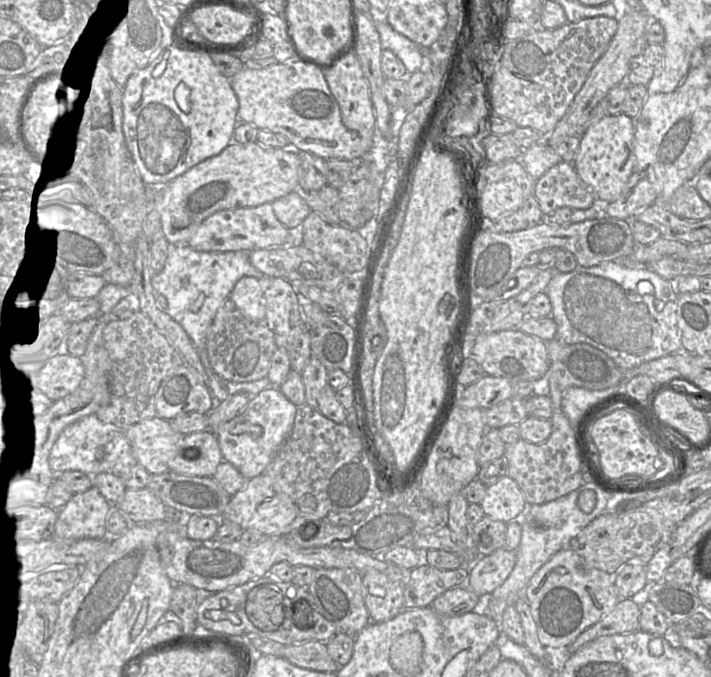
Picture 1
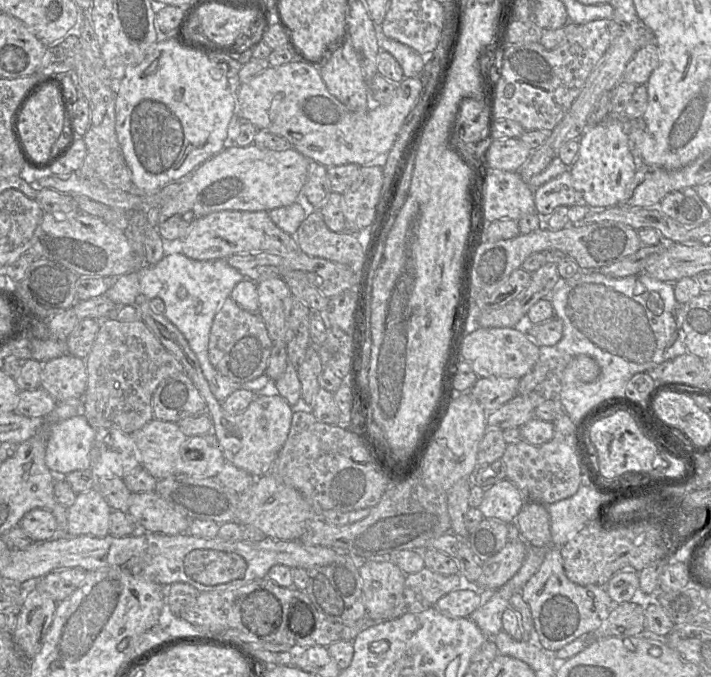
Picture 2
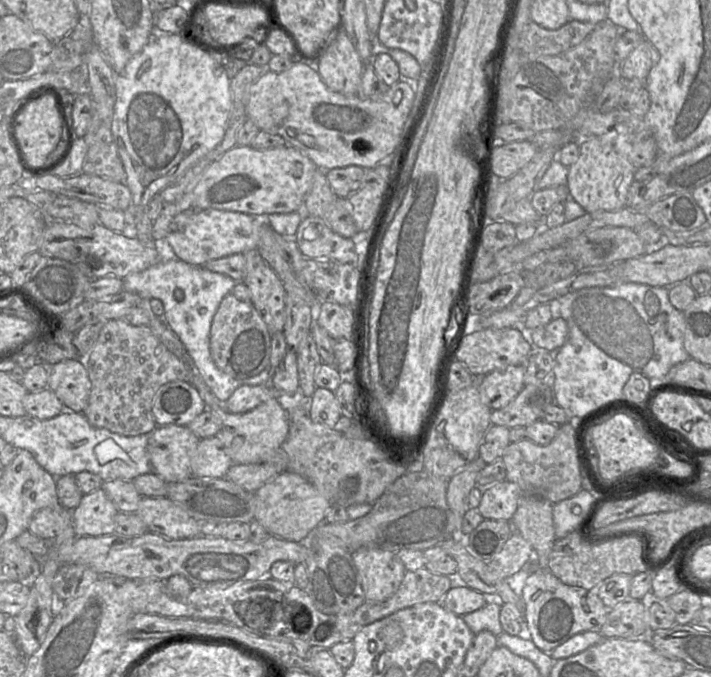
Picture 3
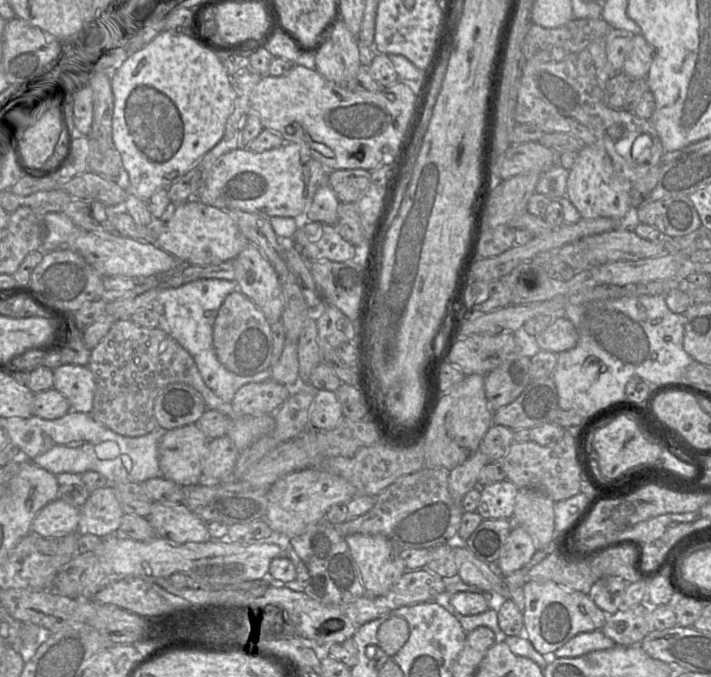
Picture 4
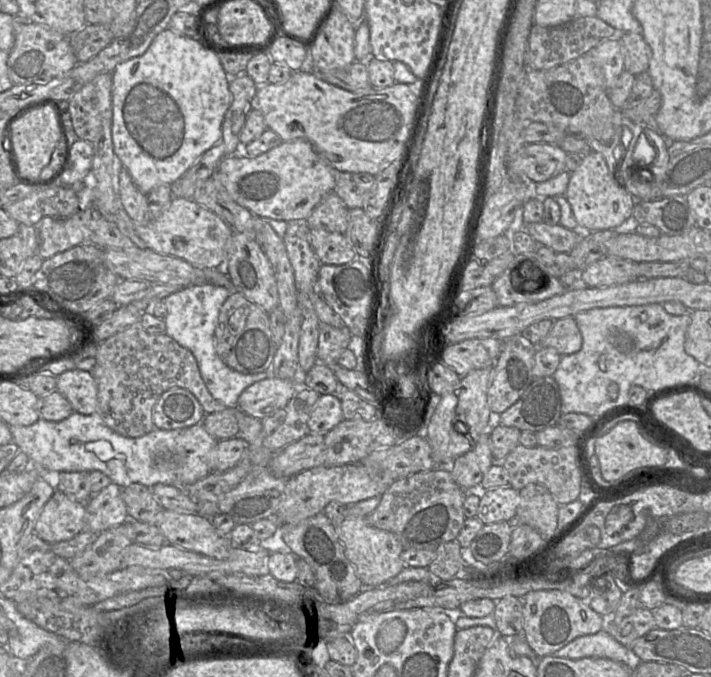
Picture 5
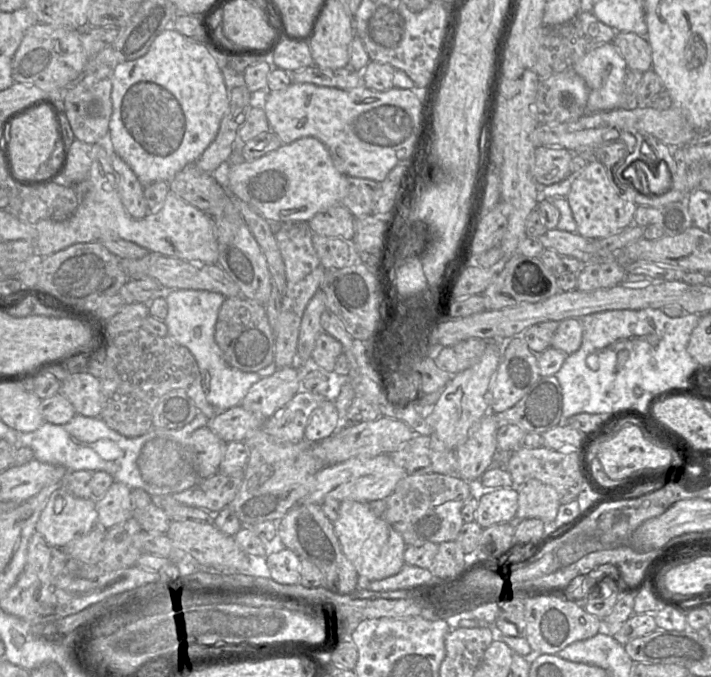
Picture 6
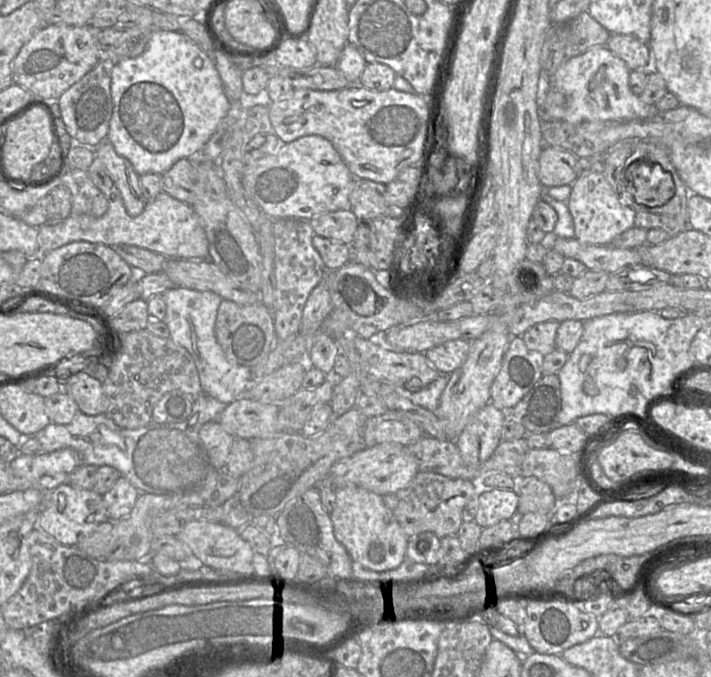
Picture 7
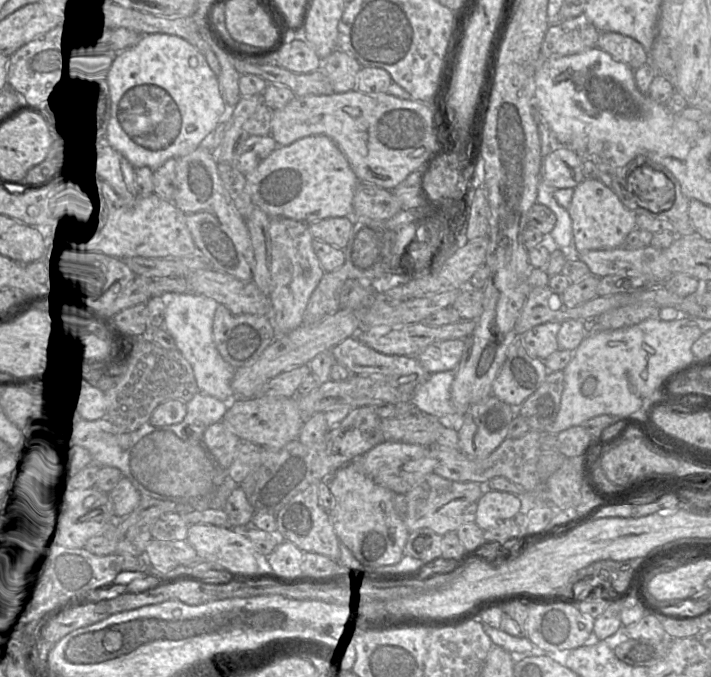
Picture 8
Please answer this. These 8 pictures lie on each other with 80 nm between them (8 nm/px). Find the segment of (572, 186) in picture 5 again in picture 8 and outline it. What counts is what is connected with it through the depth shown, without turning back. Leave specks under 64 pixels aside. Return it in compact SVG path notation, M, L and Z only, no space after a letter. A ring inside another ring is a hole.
M598 179L582 180L574 188L568 211L572 221L575 253L620 247L628 234L636 228L636 214L627 209L614 191Z

